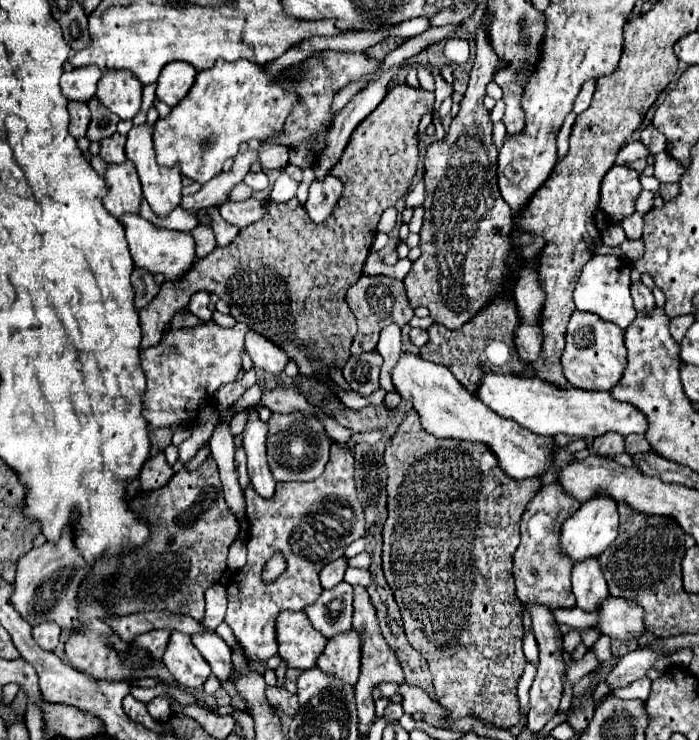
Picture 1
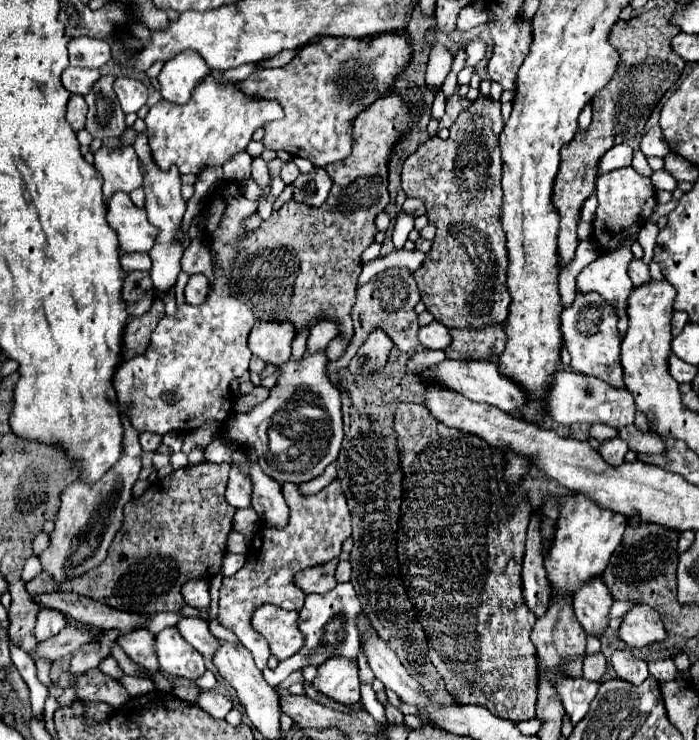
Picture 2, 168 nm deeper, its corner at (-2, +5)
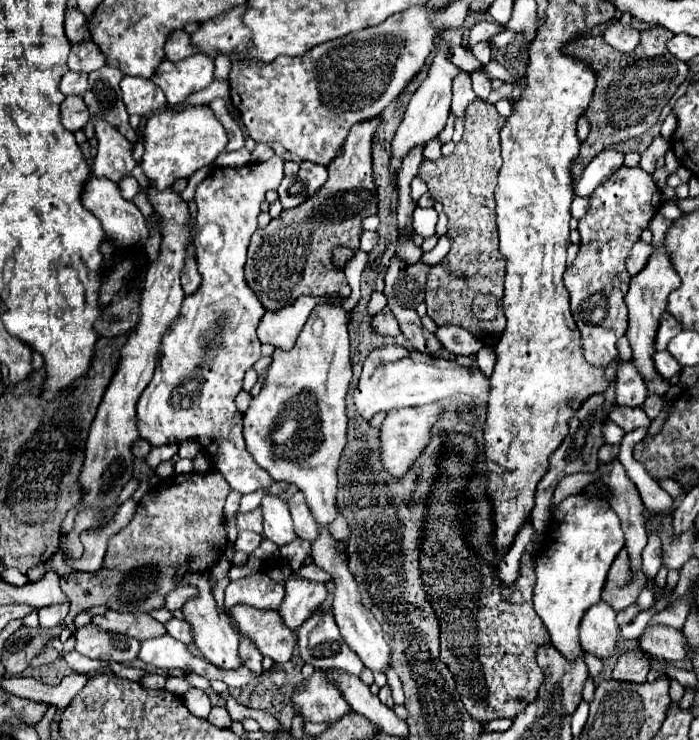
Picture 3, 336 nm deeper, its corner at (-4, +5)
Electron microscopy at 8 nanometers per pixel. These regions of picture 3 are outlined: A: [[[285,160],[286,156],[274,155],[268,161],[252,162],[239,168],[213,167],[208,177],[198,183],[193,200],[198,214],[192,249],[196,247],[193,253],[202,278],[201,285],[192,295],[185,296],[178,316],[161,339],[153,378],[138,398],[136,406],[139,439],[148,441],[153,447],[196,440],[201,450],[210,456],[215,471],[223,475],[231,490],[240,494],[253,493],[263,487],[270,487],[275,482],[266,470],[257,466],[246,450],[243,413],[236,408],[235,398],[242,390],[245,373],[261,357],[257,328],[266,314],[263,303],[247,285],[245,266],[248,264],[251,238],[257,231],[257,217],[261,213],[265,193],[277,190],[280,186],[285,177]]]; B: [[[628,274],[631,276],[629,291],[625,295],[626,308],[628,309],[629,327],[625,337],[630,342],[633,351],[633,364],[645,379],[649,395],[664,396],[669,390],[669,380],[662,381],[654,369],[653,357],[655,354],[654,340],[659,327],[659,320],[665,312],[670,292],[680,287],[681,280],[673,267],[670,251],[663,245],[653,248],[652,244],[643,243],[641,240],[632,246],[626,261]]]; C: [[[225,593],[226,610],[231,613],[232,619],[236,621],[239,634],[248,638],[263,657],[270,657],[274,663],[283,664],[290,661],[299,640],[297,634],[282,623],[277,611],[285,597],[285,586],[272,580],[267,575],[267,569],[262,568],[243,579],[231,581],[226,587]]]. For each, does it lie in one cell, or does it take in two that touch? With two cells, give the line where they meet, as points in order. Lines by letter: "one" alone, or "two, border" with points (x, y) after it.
A: one
B: two, border (653, 248), (644, 267), (631, 276)
C: two, border (228, 610), (234, 604), (239, 603), (276, 610)

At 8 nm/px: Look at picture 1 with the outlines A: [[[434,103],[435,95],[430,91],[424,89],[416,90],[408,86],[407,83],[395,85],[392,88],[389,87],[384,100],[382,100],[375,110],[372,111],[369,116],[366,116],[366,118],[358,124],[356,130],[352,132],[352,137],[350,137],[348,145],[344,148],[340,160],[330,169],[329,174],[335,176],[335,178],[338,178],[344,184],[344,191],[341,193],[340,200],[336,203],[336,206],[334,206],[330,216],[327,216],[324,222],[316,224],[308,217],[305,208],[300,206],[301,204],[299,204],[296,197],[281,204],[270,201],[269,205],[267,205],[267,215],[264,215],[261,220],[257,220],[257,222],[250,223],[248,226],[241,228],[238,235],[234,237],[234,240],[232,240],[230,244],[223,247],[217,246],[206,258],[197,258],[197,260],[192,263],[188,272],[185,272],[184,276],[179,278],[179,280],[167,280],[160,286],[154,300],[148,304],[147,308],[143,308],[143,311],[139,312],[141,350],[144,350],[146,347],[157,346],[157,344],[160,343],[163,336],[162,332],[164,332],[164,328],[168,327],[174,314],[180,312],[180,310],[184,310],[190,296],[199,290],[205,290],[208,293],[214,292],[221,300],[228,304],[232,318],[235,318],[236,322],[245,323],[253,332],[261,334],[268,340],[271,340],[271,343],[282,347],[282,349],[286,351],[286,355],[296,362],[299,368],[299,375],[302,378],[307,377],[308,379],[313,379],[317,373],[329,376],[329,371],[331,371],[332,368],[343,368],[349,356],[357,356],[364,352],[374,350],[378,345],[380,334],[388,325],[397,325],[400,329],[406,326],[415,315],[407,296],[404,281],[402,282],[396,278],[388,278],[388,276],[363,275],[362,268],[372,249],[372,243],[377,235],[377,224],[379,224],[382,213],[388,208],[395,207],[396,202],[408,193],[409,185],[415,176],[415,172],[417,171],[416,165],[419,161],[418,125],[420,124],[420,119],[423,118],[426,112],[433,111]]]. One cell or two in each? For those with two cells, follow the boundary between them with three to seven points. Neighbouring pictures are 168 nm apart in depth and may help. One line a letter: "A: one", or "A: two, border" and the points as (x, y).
A: two, border (363, 275), (345, 294), (345, 302), (356, 323), (356, 332), (349, 348), (351, 355)

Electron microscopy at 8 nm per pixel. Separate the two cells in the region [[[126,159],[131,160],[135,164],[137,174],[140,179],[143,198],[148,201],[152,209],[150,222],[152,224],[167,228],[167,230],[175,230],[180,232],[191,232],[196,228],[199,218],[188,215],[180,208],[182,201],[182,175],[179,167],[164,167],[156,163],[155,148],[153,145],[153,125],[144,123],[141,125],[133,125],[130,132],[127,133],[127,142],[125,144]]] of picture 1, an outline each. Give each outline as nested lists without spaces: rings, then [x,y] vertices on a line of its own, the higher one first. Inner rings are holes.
[[[144,123],[133,125],[130,132],[127,133],[127,142],[125,144],[126,159],[135,164],[137,174],[140,179],[143,198],[148,201],[152,212],[158,218],[167,218],[177,205],[182,201],[182,175],[179,167],[164,167],[156,163],[155,148],[153,145],[153,125]]]
[[[177,205],[177,208],[167,216],[167,218],[158,218],[155,214],[150,216],[152,224],[167,228],[167,230],[175,230],[180,232],[191,232],[196,228],[199,218],[196,216],[188,215],[184,212],[183,208]]]

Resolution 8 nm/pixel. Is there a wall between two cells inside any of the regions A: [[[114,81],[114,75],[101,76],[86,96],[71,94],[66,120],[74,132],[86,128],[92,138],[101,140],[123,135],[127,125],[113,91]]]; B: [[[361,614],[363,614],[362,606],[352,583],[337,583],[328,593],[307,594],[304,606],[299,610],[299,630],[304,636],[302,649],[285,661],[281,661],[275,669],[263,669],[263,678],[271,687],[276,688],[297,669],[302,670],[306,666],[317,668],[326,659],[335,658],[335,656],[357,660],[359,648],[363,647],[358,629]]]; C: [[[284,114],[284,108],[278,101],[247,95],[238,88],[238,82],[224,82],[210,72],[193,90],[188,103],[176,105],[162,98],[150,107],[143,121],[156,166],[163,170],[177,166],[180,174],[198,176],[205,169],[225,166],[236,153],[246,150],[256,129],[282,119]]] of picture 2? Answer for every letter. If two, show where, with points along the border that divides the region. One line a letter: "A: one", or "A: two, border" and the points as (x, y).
A: two, border (84, 96), (83, 99), (87, 107), (85, 127)
B: one
C: one

